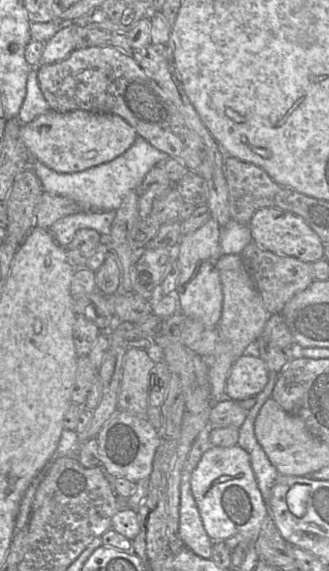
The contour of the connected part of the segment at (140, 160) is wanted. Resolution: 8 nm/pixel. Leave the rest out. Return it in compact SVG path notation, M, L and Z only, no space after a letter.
M140 136L122 155L108 163L104 163L84 171L75 173L58 173L38 160L32 159L30 167L39 178L44 192L68 197L79 203L85 211L116 211L129 191L137 190L146 174L158 163L169 156Z

